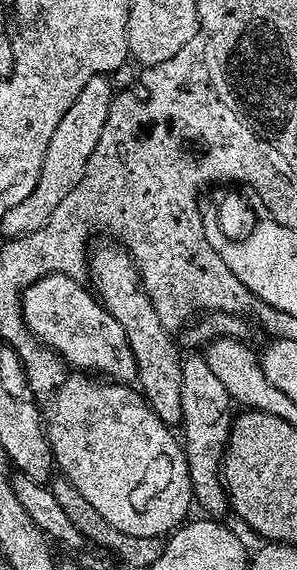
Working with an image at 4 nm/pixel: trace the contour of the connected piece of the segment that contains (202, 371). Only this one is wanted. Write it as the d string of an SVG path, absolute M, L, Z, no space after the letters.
M189 354L181 361L183 370L183 414L181 424L185 428L183 447L185 461L189 467L189 477L193 487L193 499L196 507L202 508L209 518L221 518L224 512L230 511L229 493L223 479L223 461L225 446L229 442L229 431L233 429L234 413L229 413L229 407L234 407L234 400L227 394L223 382L207 366L204 355Z

